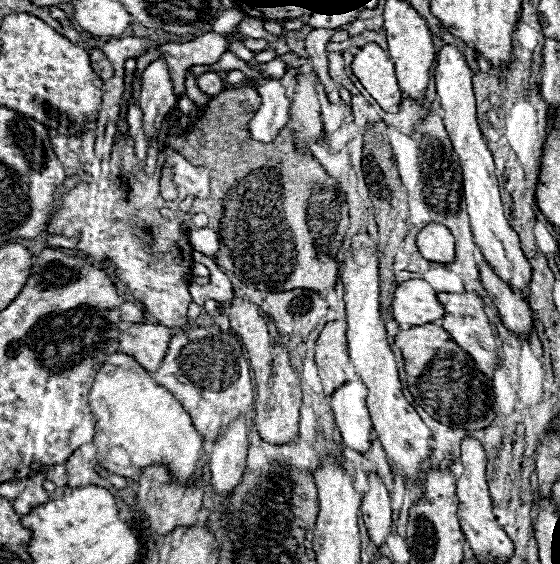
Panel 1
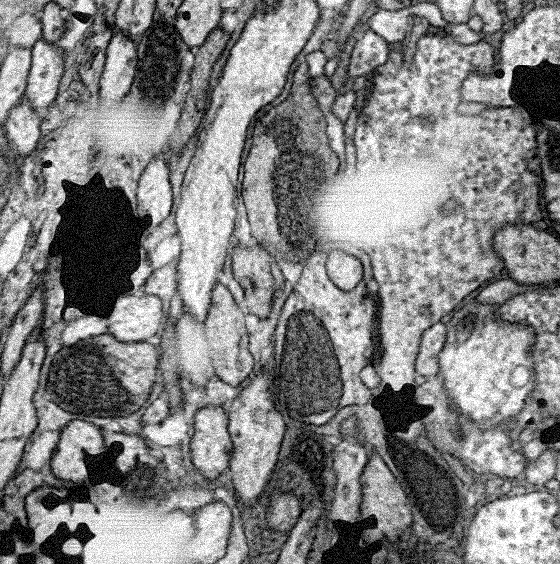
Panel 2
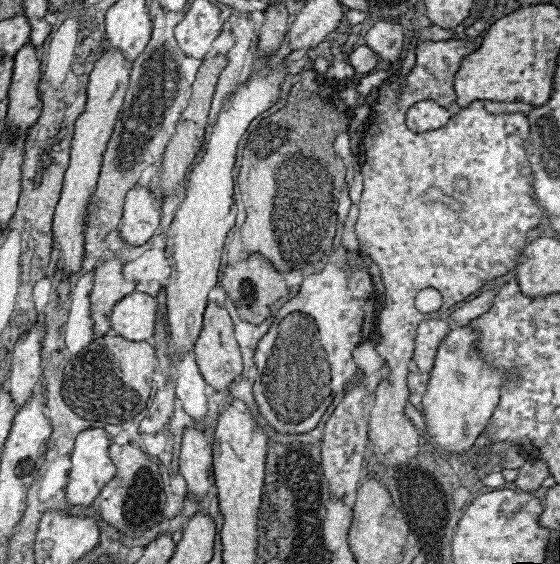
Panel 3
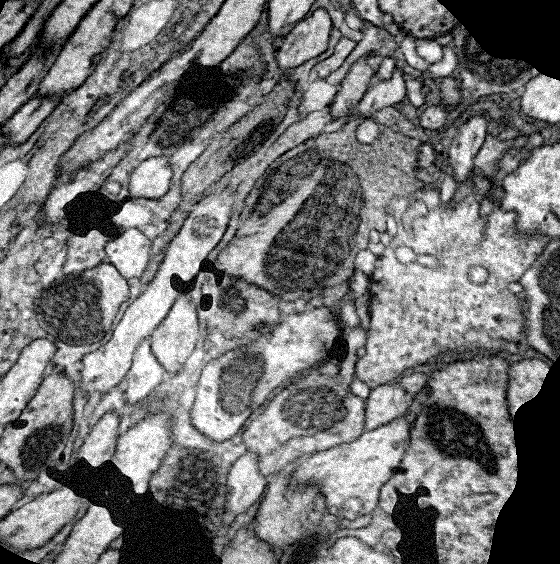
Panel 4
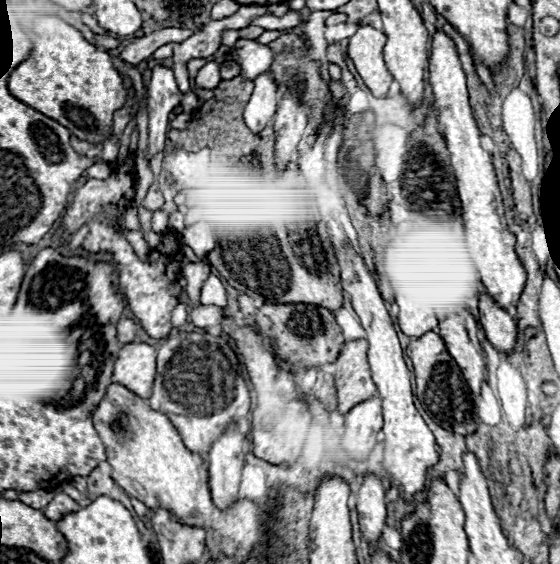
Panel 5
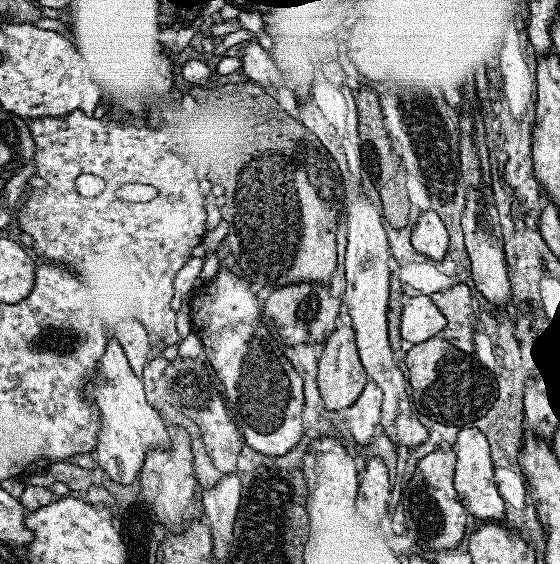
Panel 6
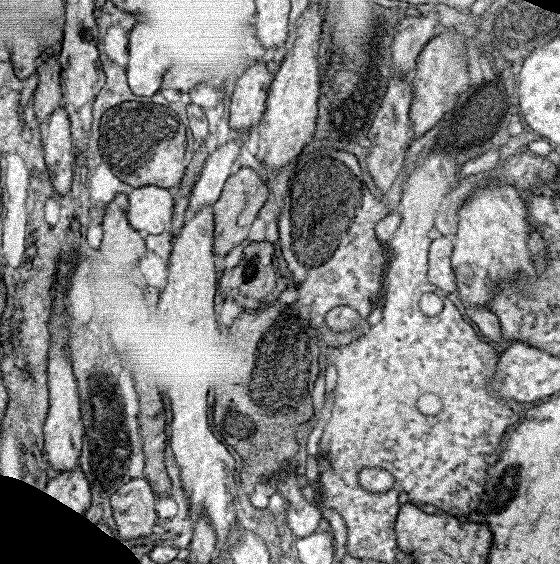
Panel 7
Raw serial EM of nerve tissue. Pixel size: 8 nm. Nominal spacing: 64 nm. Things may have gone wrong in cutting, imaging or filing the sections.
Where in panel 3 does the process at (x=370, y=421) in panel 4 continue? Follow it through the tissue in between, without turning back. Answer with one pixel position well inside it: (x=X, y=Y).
(x=430, y=334)

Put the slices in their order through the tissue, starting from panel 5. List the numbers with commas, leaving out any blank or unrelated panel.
5, 1, 4, 6, 3, 7, 2

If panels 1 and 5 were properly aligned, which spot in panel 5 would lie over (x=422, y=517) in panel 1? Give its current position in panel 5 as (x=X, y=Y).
(x=419, y=508)

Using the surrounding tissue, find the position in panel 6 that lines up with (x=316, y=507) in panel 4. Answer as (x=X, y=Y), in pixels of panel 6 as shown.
(x=147, y=487)

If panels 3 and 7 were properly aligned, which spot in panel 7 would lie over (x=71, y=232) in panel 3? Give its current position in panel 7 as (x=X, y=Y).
(x=66, y=274)

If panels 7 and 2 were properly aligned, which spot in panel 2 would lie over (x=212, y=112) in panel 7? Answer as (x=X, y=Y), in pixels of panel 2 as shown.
(x=172, y=428)

